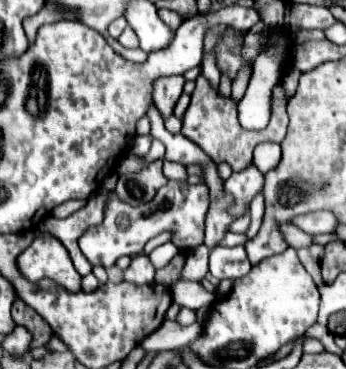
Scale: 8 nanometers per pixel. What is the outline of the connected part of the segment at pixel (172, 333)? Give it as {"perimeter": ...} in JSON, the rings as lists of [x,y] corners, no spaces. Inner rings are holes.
{"perimeter":[[[164,320],[162,326],[150,334],[140,346],[144,350],[156,350],[156,352],[164,352],[164,350],[172,350],[172,348],[186,348],[186,342],[192,342],[192,338],[196,340],[200,334],[200,324],[192,324],[192,326],[178,326],[172,320]]]}

